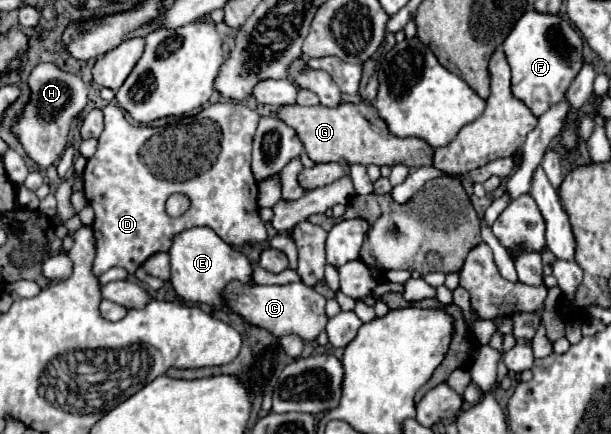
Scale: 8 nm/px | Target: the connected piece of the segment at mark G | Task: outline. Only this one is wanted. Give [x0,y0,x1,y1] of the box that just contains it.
[276,102,434,168]

